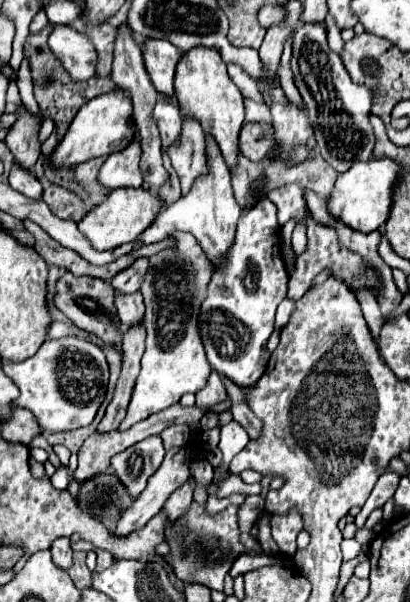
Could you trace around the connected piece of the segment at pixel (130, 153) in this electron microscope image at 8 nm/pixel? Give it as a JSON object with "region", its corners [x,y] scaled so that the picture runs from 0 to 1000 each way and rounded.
{"region":[[[320,238],[310,248],[266,257],[246,277],[241,301],[261,314],[344,311],[349,294],[339,284],[339,261],[344,261],[339,238]]]}

